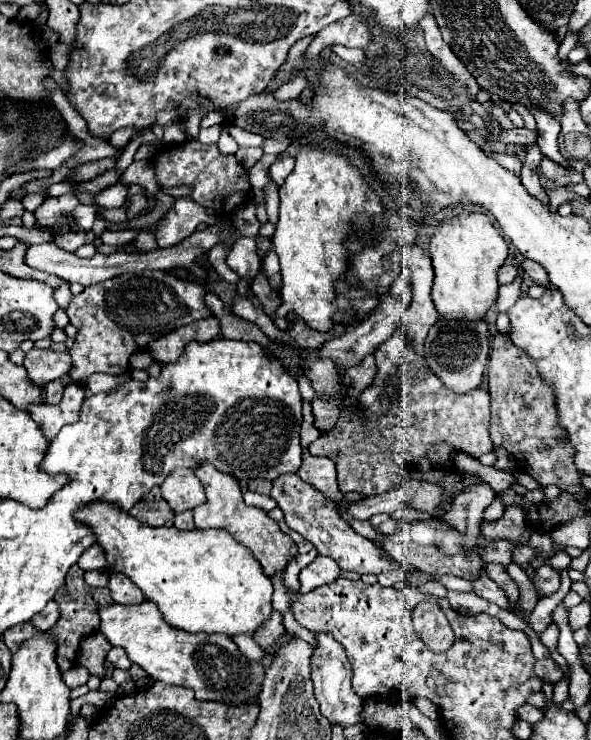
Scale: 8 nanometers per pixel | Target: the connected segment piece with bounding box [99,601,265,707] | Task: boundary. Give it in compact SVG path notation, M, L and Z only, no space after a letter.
M143 601L141 605L109 605L99 609L101 627L99 631L115 647L123 647L153 681L173 683L189 687L201 701L219 701L233 707L259 703L261 683L265 679L265 665L245 661L245 655L237 649L225 635L205 635L205 633L185 633L171 627L161 619L157 605Z

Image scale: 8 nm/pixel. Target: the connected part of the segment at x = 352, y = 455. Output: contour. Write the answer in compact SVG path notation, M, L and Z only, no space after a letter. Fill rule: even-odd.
M415 243L403 249L401 259L411 269L413 303L401 323L403 333L397 333L397 355L387 355L385 365L379 349L375 351L377 377L373 385L359 395L361 417L353 417L353 411L349 411L349 415L341 415L335 425L337 431L325 433L309 445L311 455L329 457L335 463L337 483L343 493L361 493L363 497L371 497L395 489L397 471L409 461L417 463L419 457L427 457L427 447L441 441L449 441L457 451L475 459L493 451L489 437L489 393L475 389L469 395L457 395L449 391L425 365L423 343L431 325L439 319L431 301L431 259Z

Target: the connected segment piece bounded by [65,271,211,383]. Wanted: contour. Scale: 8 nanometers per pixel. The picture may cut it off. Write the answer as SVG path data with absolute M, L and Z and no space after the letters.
M143 271L141 275L123 273L105 283L85 287L83 293L73 295L65 309L69 321L77 327L75 345L69 349L73 359L69 371L71 379L83 383L93 373L125 373L131 353L143 351L149 341L193 321L211 317L203 299L205 289L201 285L181 281L167 271Z

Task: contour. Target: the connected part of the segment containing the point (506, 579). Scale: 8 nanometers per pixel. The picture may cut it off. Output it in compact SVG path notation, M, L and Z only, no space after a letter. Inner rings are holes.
M489 563L489 565L485 565L485 569L487 569L487 575L509 595L509 607L507 607L507 611L513 611L513 607L517 605L517 599L519 599L519 589L517 589L515 581L507 575L507 569L503 565Z

